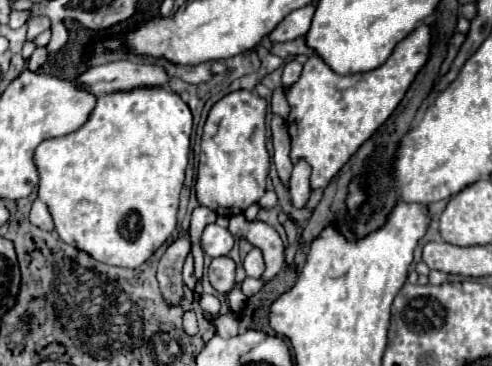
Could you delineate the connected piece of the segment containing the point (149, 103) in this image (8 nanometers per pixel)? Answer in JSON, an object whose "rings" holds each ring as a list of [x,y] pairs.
{"rings":[[[137,87],[97,97],[95,109],[77,131],[45,139],[35,149],[39,199],[49,207],[59,237],[107,265],[139,267],[145,263],[175,231],[191,127],[193,115],[175,91],[169,87]]]}

